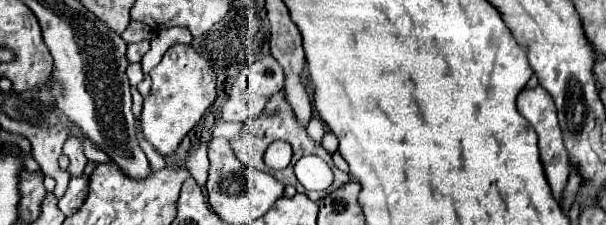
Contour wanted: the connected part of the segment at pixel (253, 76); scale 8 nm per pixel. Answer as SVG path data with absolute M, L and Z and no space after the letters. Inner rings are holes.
M269 56L245 66L233 82L229 100L219 112L219 120L245 124L247 120L259 118L267 100L283 90L283 68Z

